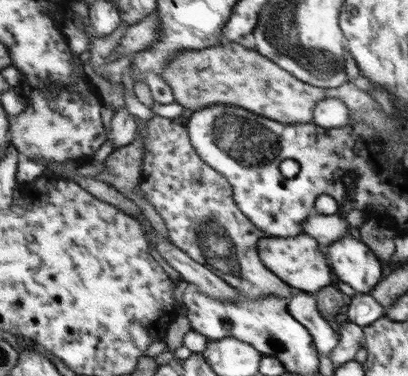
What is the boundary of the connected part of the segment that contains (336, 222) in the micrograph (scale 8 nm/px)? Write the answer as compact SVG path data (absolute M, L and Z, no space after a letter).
M315 213L303 222L303 233L316 239L321 251L329 252L329 244L341 240L349 233L347 220L339 213L325 215Z

